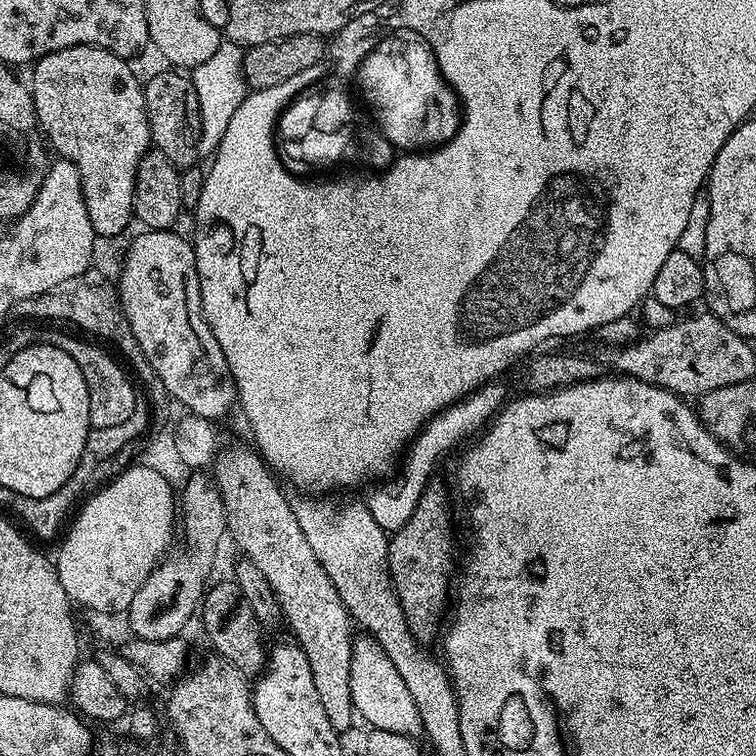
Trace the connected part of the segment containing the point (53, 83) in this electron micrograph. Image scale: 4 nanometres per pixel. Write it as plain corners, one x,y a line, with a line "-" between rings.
83,44
82,46
70,46
66,50
46,53
39,60
35,61
30,68
30,70
32,70
30,91
32,94
32,101
34,102
36,122
39,131
46,137
51,151
55,153
59,159
69,160
70,162
74,162
74,166
78,166
78,174
82,178
82,186
84,187
86,214
90,214
90,226
96,231
97,237
100,238
104,238
104,236
120,236
127,230
128,223
133,223
134,213
132,207
134,206
134,186
136,185
138,166
140,165
140,159
152,148
152,135
150,134
150,122
148,121
148,115
146,114
144,86
141,77
136,77
135,70
128,64
131,63
129,63
125,57
114,54
110,50
99,48
93,44

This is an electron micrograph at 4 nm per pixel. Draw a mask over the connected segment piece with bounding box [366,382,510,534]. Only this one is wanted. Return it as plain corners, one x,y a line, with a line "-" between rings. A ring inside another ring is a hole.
489,382
468,396
463,396
461,400
454,402
448,408
442,409
438,415
431,416
411,444
407,445
406,455
399,469
400,477
397,480
389,479
387,482
377,483
375,485
377,488
366,496
370,514
374,514
374,522
378,522
378,526
382,526
389,534
406,526
406,522
410,522
410,514
414,514
422,494
428,488
429,480
433,479
435,472
432,471
435,470
436,463
448,452
447,446
440,443
443,440
465,439
464,441
467,441
469,438
479,437
484,429
495,420
496,415
501,412
509,399
510,393
500,385
500,382
-
467,436
472,437
467,438
-
403,464
404,469
402,469
-
388,482
389,484
384,484

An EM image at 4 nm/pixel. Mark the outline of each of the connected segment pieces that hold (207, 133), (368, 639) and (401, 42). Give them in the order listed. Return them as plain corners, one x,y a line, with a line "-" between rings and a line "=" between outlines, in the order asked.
222,42
206,62
191,69
192,85
198,94
200,107
200,141
198,154
201,158
211,158
222,142
222,134
226,134
226,126
230,126
230,118
234,118
234,110
244,101
246,85
244,83
244,53
239,44
=
371,634
360,635
352,641
350,662
350,694
355,715
359,719
361,716
369,729
390,730
394,734
419,737
424,731
422,718
418,714
418,706
414,706
414,697
406,682
398,670
394,670
394,662
390,662
386,650
382,650
376,637
=
406,34
380,38
361,62
364,88
368,88
366,100
380,112
379,132
384,137
406,148
420,144
443,146
456,136
461,126
460,98
441,74
439,59
428,48
428,42

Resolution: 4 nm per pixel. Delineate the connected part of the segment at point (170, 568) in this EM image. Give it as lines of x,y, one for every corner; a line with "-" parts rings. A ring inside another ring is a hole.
195,473
184,486
182,494
178,500
178,514
184,538
180,544
181,548
173,549
160,563
156,565
154,571
147,576
146,582
134,594
134,600
127,611
132,631
135,635
142,636
146,641
165,641
181,635
185,630
192,614
199,609
203,601
204,593
207,591
207,582
210,572
216,562
216,554
222,536
227,533
227,512
221,500
221,494
217,491
213,481
203,473

